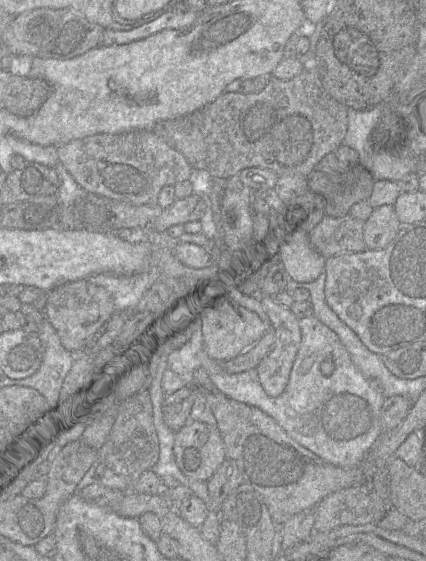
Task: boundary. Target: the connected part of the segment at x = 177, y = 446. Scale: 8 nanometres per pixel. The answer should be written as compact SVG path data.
M189 421L176 432L173 453L182 473L199 481L208 481L226 459L218 427L200 421Z

